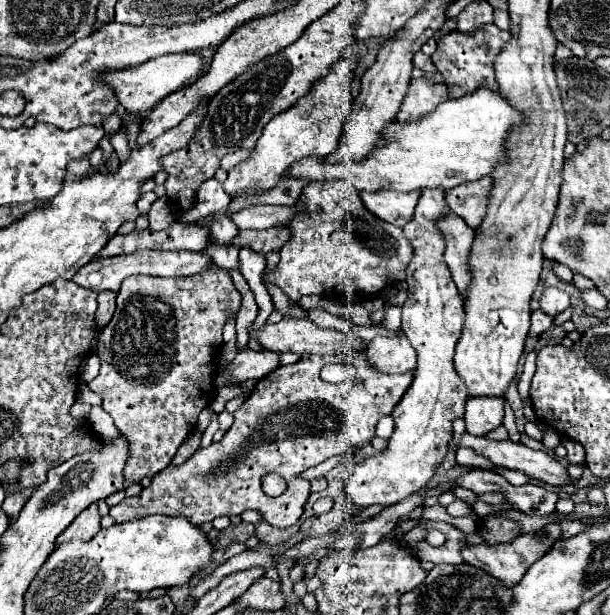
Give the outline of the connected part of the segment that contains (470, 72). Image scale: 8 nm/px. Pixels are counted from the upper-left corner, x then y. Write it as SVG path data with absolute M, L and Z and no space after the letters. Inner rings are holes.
M484 25L476 29L472 35L462 35L452 31L438 39L438 49L432 55L436 69L444 75L444 83L450 87L450 97L464 97L480 87L498 89L498 81L494 77L494 57L498 57L504 43L510 41L510 31L502 31L496 25Z

